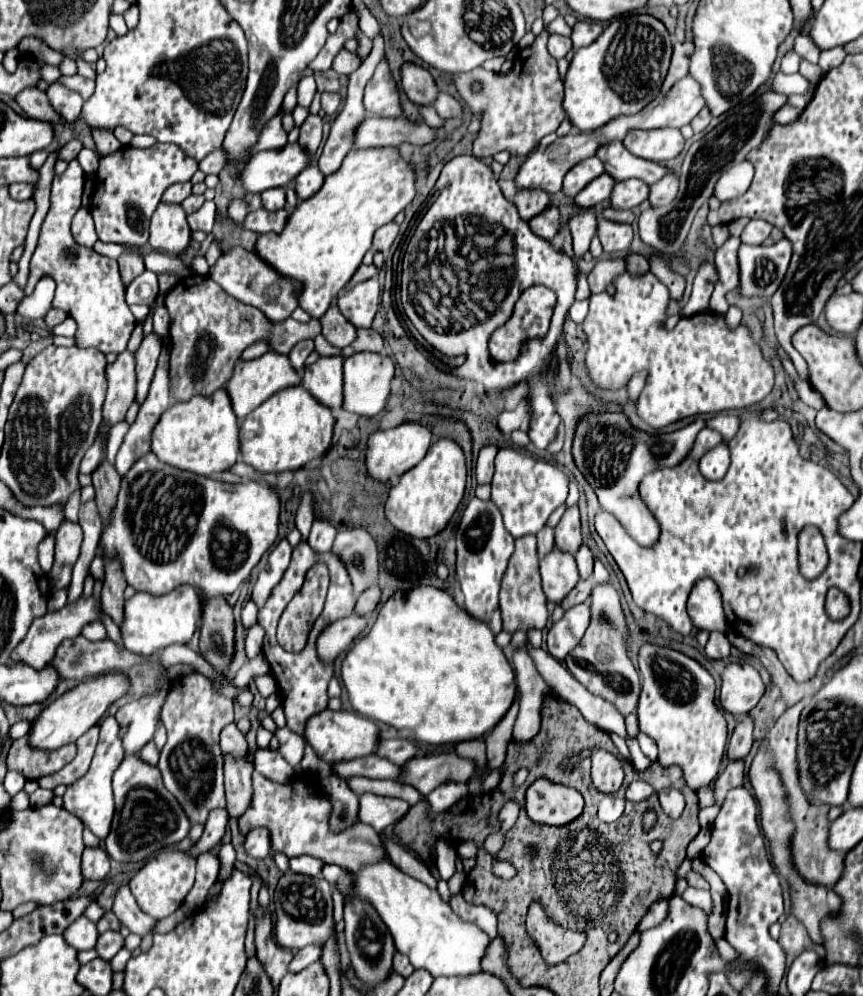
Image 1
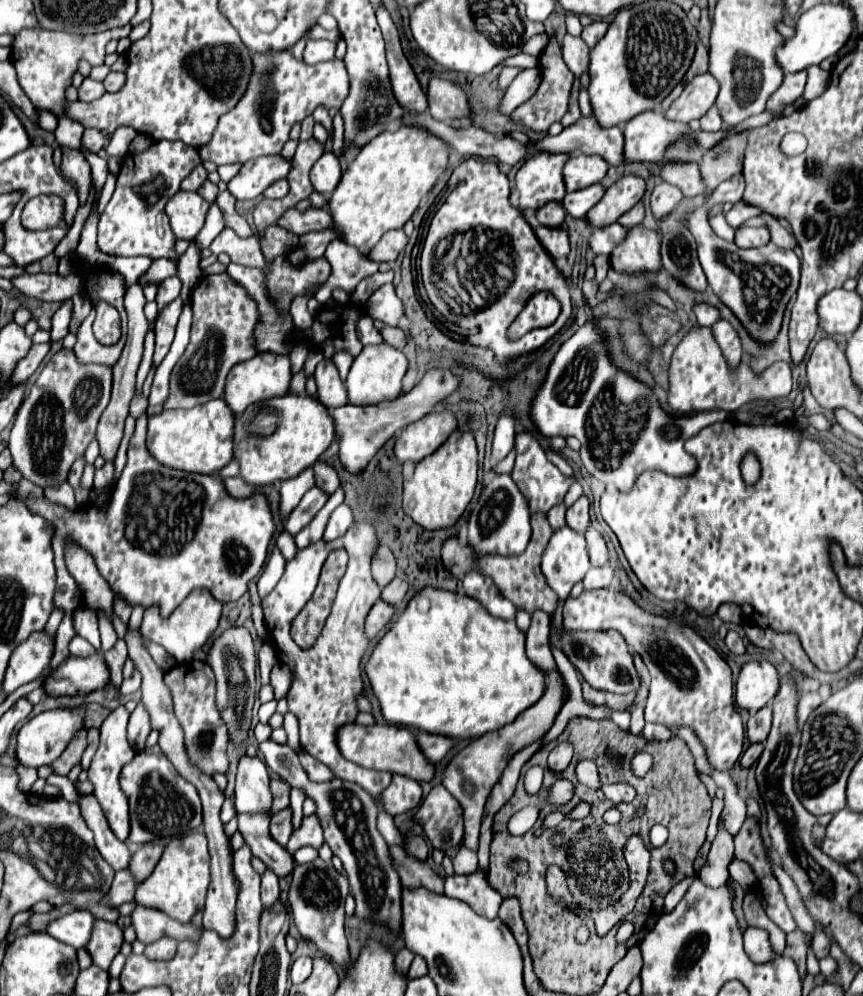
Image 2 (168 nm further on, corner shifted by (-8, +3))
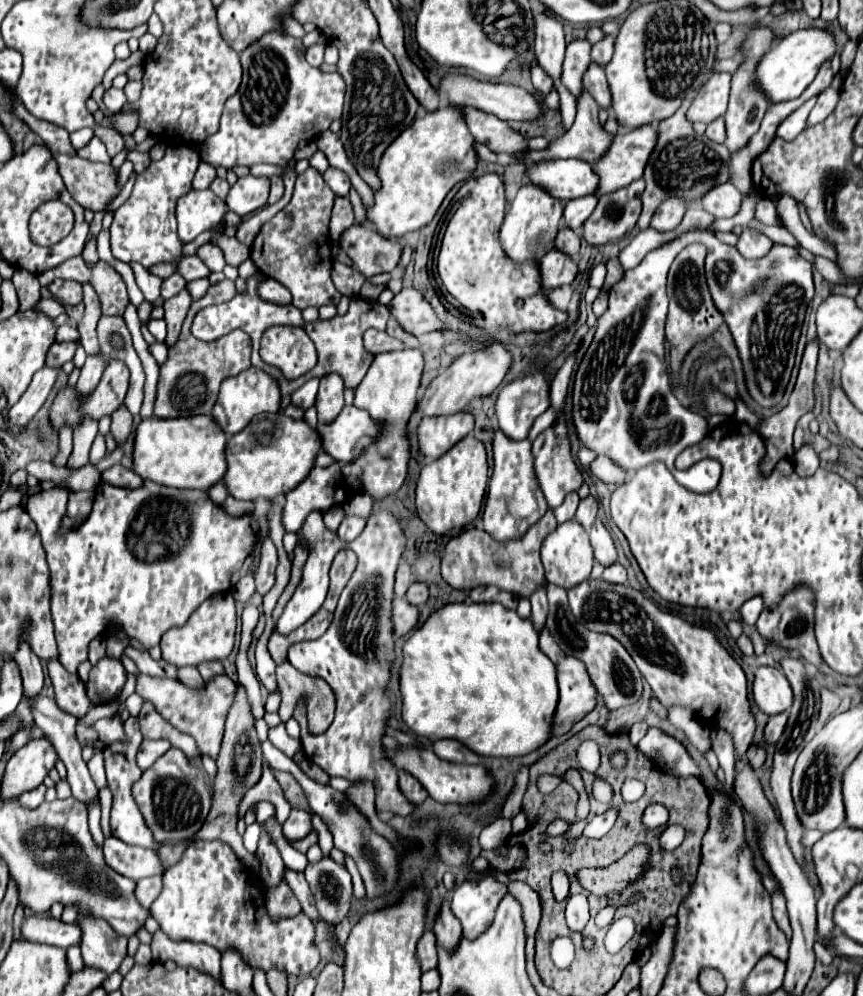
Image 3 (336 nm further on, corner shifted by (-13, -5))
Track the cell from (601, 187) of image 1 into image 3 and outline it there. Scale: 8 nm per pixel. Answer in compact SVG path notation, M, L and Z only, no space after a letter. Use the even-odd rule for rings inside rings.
M587 195L587 197L579 197L579 199L573 199L565 205L565 211L563 211L563 221L567 227L571 227L573 231L577 231L589 217L591 213L595 211L597 207L597 197L595 195Z

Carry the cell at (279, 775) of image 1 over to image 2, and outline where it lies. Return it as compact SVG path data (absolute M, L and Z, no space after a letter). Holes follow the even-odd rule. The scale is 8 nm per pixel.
M262 741L258 747L264 755L266 765L274 773L290 783L290 787L302 789L306 797L316 803L316 815L324 829L324 841L344 863L344 871L356 899L356 915L372 921L384 921L392 929L398 929L402 917L402 883L398 879L398 873L394 871L394 863L390 861L390 847L376 829L378 805L374 803L374 799L356 783L344 779L332 779L324 783L310 781L298 761L298 755L288 745Z

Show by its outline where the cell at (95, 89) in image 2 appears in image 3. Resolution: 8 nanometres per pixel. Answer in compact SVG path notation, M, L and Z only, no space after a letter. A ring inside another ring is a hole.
M107 89L105 91L105 95L103 95L103 103L105 103L105 107L109 109L109 111L113 111L113 113L117 113L117 111L121 111L121 107L125 105L125 93L121 91L121 89Z

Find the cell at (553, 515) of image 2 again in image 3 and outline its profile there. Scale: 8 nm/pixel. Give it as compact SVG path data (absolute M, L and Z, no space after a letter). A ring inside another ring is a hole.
M573 493L573 495L567 495L567 499L555 509L555 517L557 517L557 523L565 523L565 521L571 521L575 517L575 511L577 511L577 505L579 505L579 495Z

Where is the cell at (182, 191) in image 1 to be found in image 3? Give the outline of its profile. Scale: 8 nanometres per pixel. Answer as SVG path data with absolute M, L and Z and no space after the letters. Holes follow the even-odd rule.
M201 163L197 173L195 173L195 179L193 179L193 189L203 191L213 183L213 179L215 179L215 167L211 167L207 163Z

